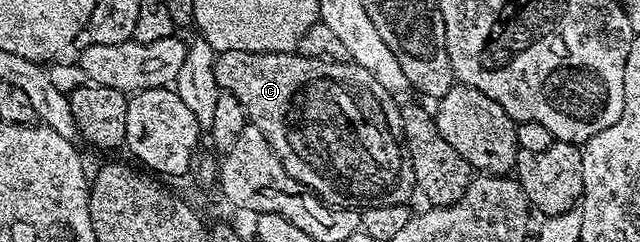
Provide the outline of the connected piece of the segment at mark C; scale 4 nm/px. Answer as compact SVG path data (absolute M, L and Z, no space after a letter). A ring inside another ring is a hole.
M227 50L226 52L216 53L213 70L218 89L230 92L239 102L239 106L243 106L246 121L257 127L262 132L263 138L267 138L267 142L274 154L279 158L283 170L287 170L287 174L291 178L295 178L295 182L307 186L309 191L314 192L320 198L322 204L330 208L352 208L356 206L358 209L362 209L371 206L409 204L412 201L412 196L415 196L415 185L411 158L408 157L404 132L401 126L401 109L398 102L393 101L396 99L390 92L383 90L383 86L379 86L379 82L375 82L375 78L371 78L371 74L367 74L367 70L363 70L363 66L352 62L336 64L335 62L303 58L297 55L296 51L248 52L247 50Z

